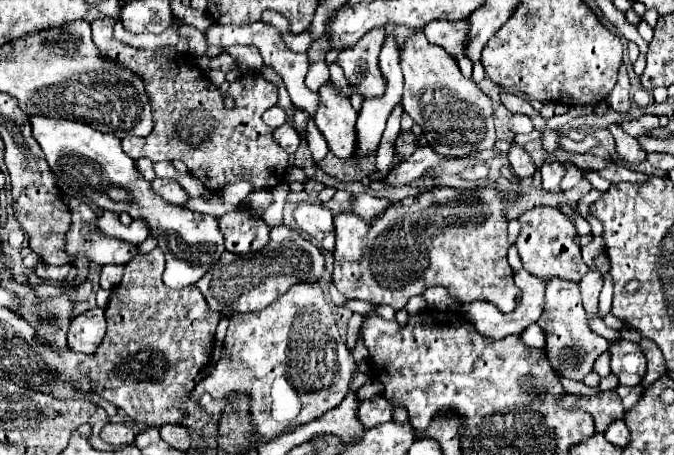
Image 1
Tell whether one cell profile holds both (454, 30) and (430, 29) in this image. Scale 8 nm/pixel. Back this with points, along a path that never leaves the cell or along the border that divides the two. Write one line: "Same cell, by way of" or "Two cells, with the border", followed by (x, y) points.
Same cell, by way of (442, 28)

